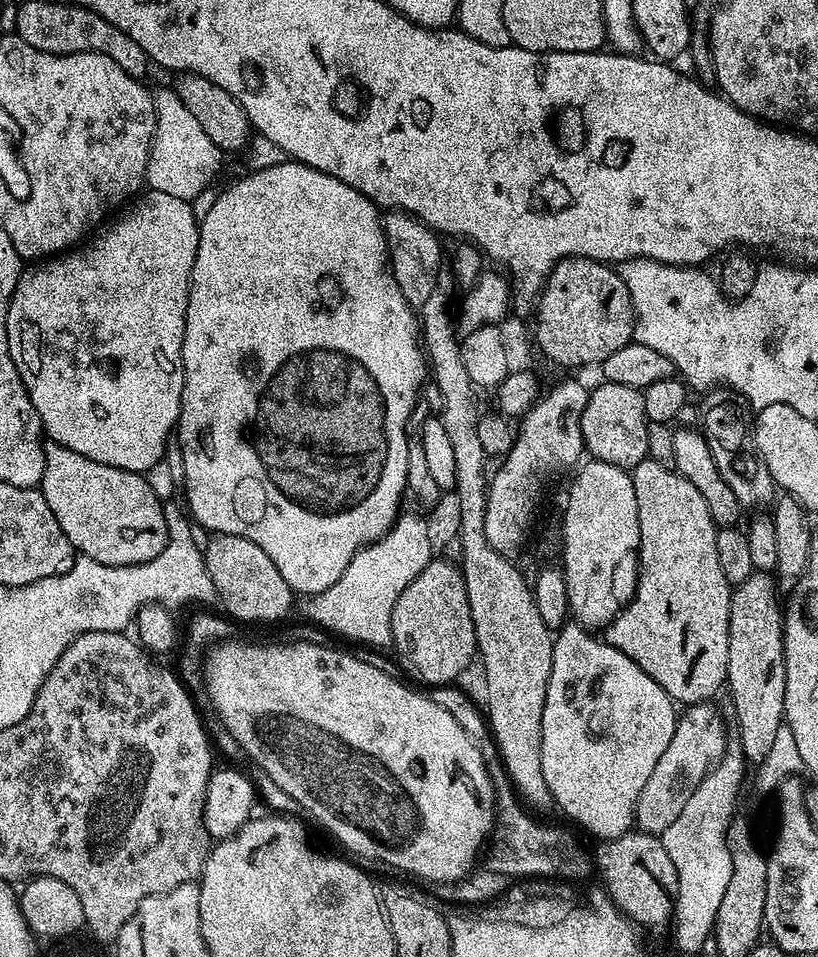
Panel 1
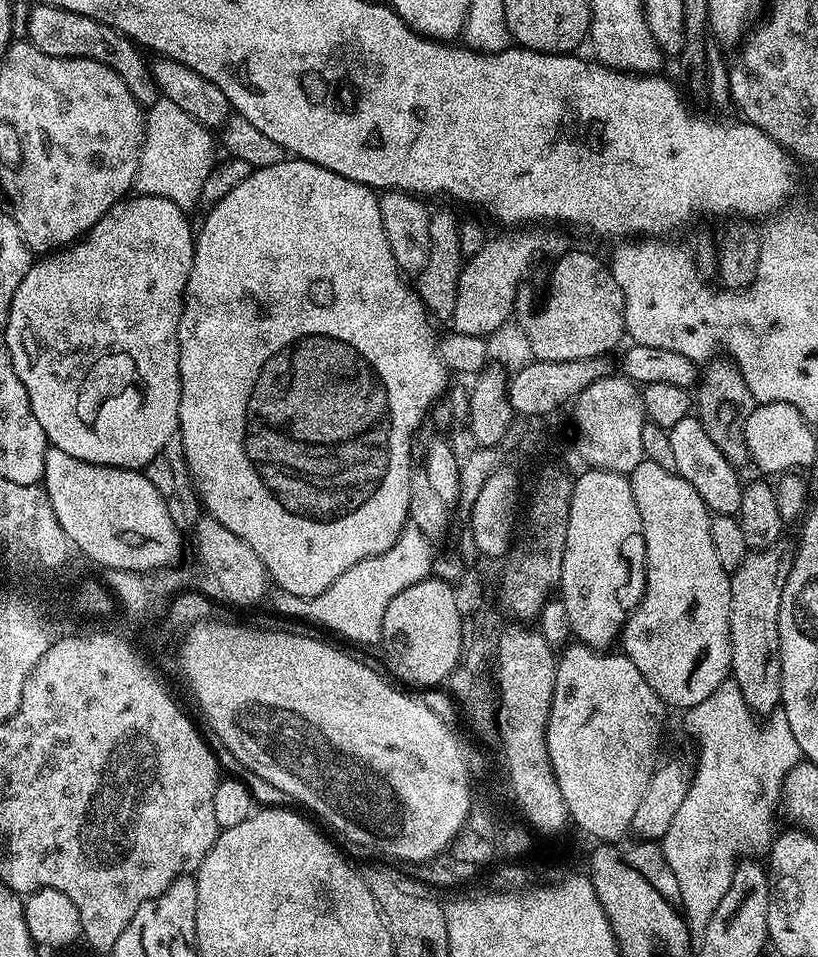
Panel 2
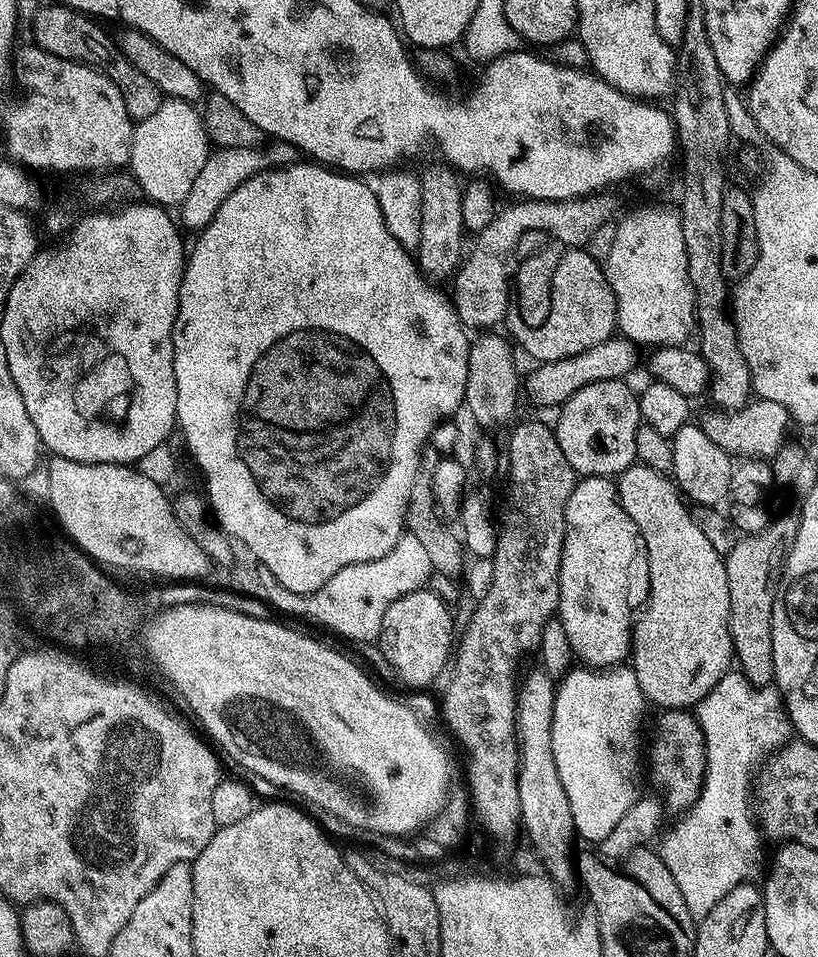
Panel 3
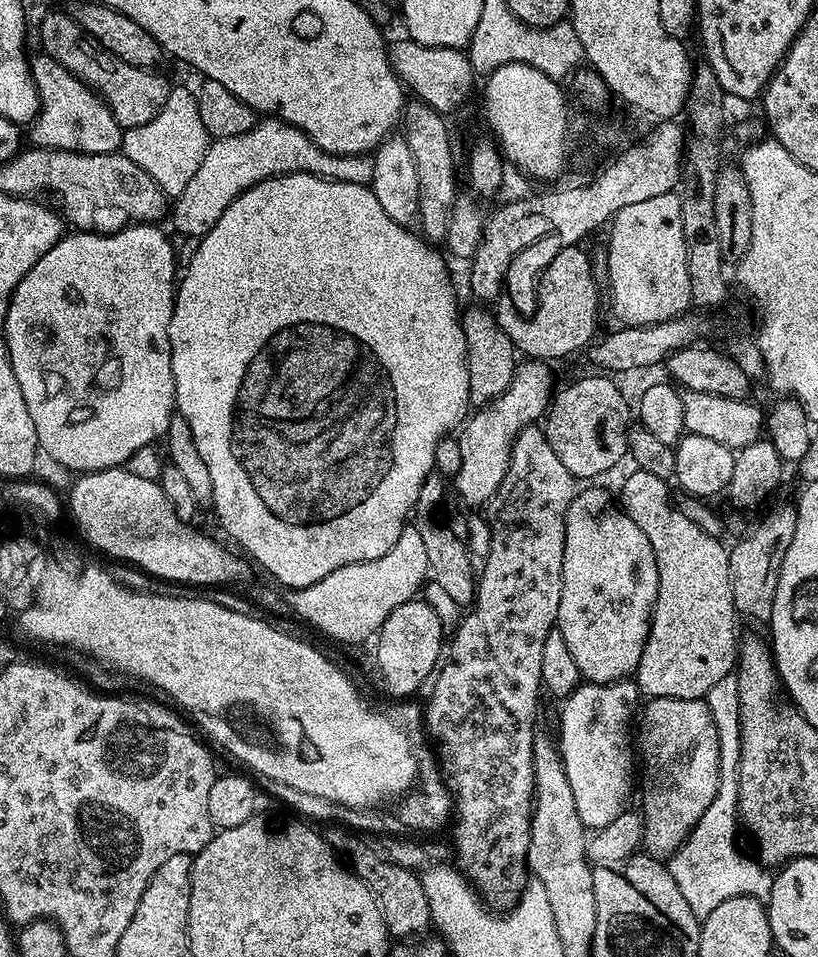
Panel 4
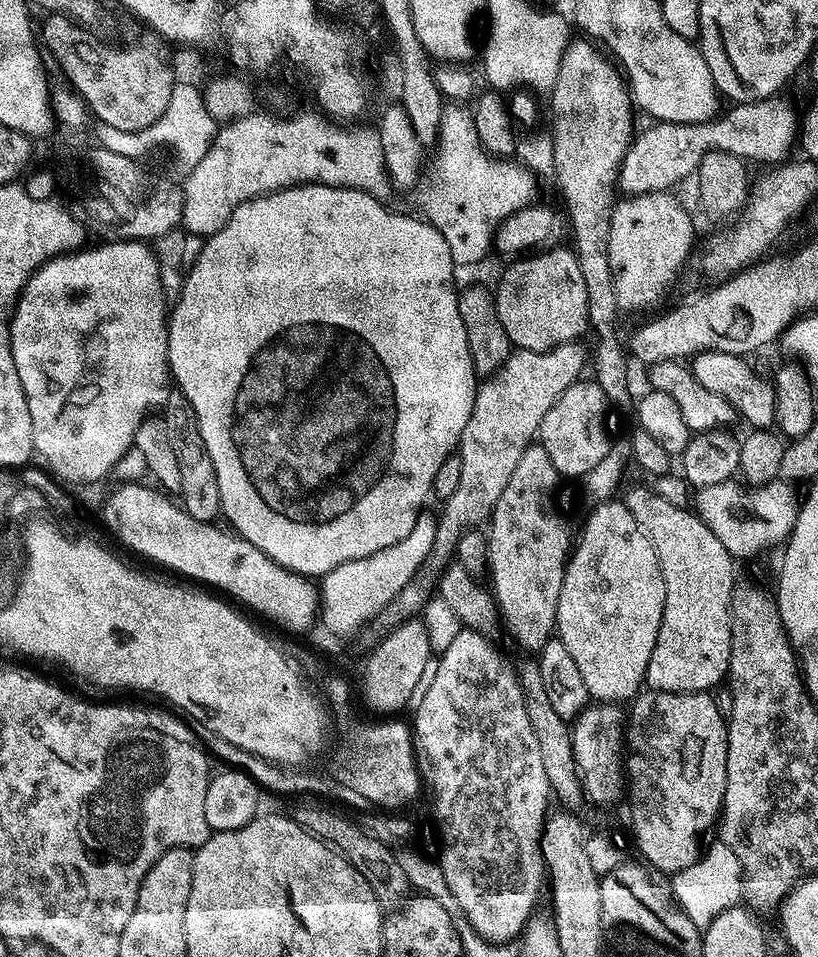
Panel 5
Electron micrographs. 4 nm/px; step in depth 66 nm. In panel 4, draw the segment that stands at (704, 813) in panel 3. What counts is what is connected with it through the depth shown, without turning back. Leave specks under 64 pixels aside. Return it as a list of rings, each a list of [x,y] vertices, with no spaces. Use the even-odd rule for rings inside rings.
[[[735,674],[721,678],[714,686],[710,686],[706,703],[714,718],[714,726],[718,730],[718,746],[720,747],[720,781],[718,794],[710,806],[706,806],[706,814],[698,818],[692,827],[692,833],[684,840],[684,845],[670,858],[673,873],[682,875],[682,887],[686,902],[690,902],[690,910],[698,918],[708,916],[722,902],[735,896],[752,896],[761,902],[767,901],[772,889],[772,876],[769,869],[759,859],[751,855],[743,856],[736,845],[736,824],[738,825],[738,778],[736,771],[740,765],[740,703],[738,702],[738,678]]]

